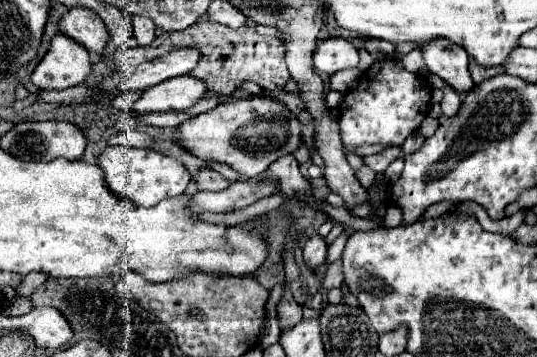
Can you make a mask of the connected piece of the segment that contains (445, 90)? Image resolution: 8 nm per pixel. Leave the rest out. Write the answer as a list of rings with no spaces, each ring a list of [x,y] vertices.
[[[428,75],[428,83],[434,87],[434,89],[440,89],[442,91],[442,101],[440,101],[440,107],[442,107],[442,113],[446,115],[446,117],[452,117],[456,111],[458,111],[458,107],[460,107],[460,95],[458,95],[458,91],[454,89],[454,87],[450,87],[444,79],[440,79],[440,77],[436,77],[436,75]]]

